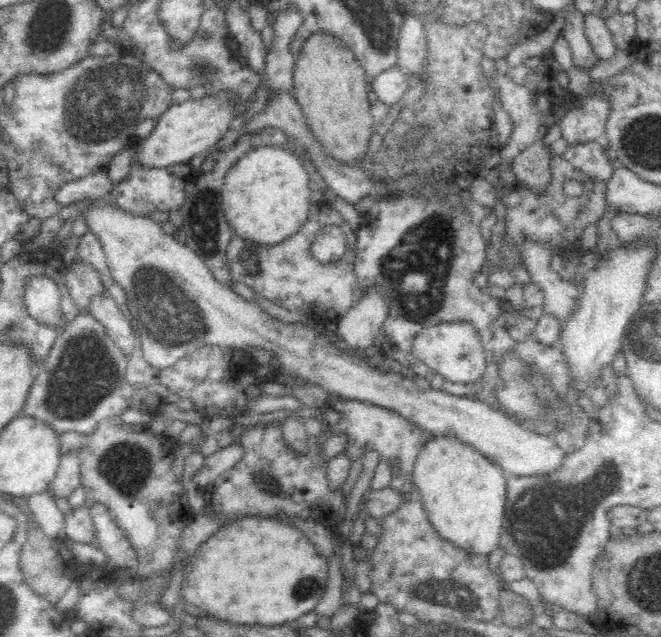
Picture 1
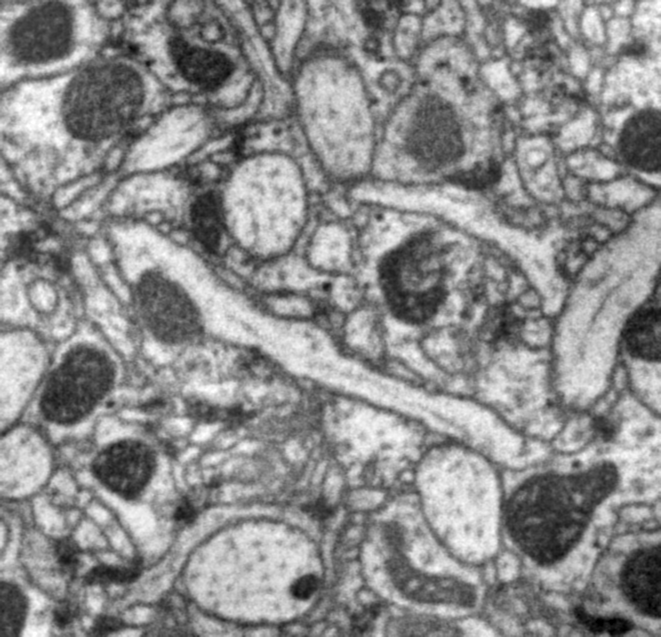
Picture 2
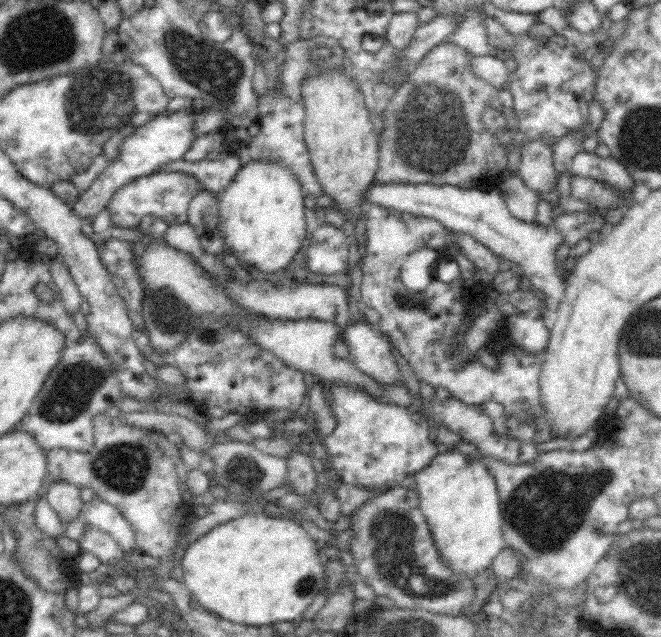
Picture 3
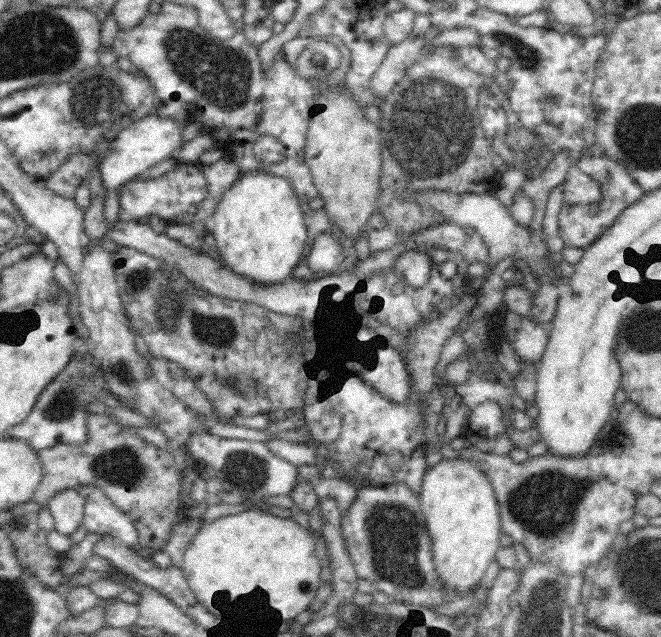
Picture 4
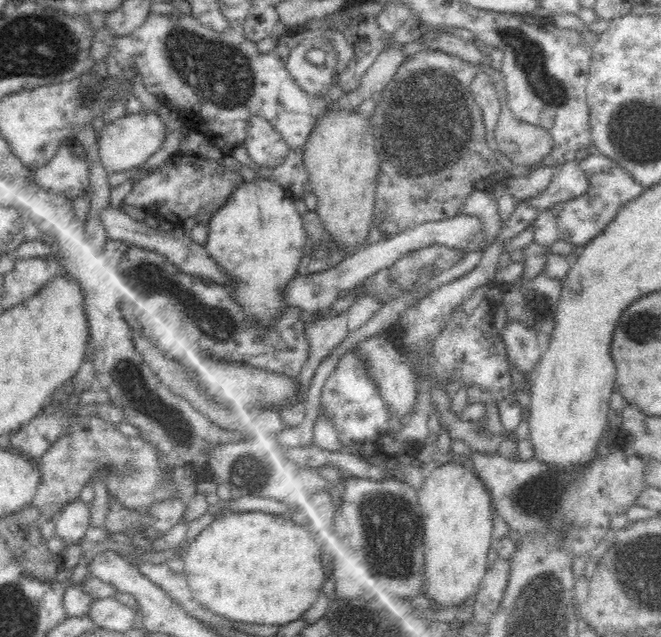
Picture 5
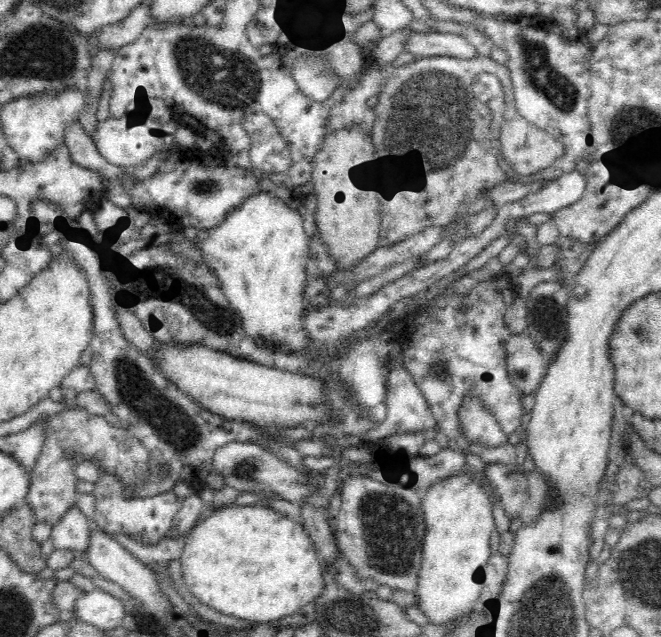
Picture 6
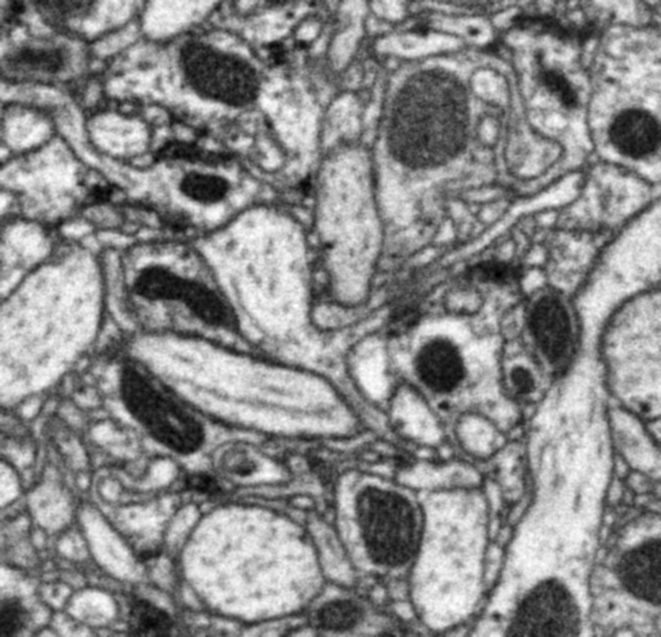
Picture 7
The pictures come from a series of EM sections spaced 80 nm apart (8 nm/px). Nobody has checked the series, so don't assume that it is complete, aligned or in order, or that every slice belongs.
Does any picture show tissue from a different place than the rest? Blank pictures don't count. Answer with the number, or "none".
none

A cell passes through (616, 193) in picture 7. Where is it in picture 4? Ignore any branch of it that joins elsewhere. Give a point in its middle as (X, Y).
(579, 226)

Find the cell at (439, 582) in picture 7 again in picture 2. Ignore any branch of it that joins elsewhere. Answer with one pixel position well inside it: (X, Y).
(461, 494)

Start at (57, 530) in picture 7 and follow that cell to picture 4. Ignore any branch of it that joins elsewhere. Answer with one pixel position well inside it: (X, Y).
(142, 480)

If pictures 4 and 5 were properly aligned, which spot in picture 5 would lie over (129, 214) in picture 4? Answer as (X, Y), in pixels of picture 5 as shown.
(126, 211)

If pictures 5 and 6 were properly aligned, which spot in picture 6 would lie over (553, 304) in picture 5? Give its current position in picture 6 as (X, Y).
(556, 307)

